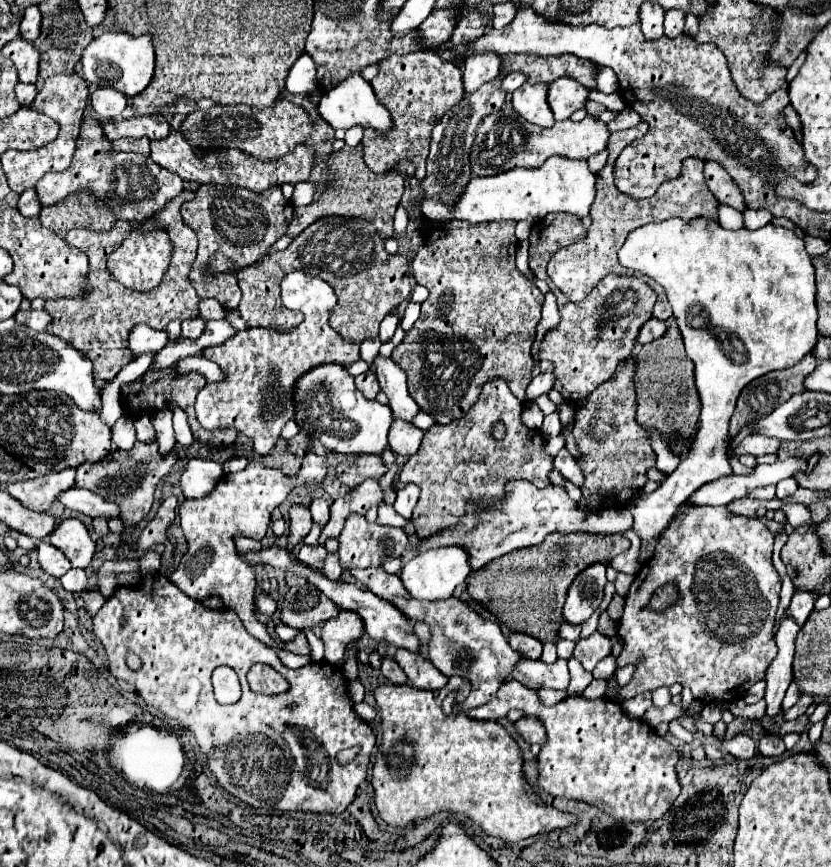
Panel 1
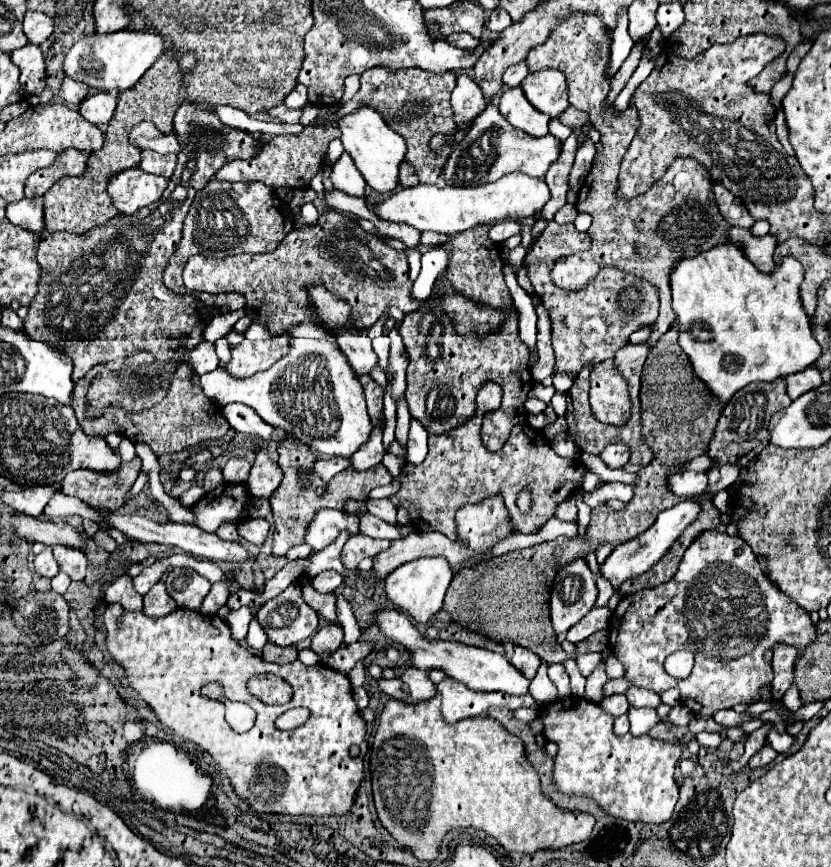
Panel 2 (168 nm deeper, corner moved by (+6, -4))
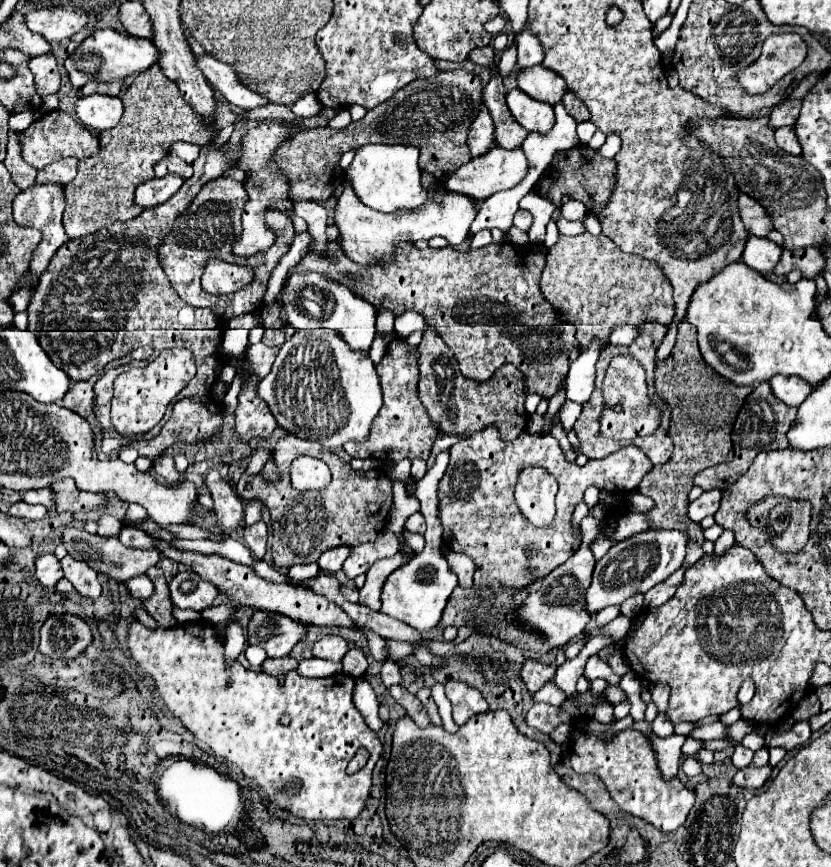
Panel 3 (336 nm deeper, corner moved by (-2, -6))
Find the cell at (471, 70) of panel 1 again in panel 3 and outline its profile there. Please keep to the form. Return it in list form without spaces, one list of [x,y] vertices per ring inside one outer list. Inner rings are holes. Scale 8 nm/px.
[[[482,106],[478,112],[478,118],[472,122],[468,130],[468,146],[470,146],[470,156],[484,156],[494,144],[492,136],[492,118],[488,116],[488,110]]]

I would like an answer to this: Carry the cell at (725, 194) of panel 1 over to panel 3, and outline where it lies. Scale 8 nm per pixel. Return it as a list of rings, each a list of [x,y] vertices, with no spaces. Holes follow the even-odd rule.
[[[740,194],[738,208],[740,208],[742,222],[750,234],[754,234],[758,238],[766,238],[774,230],[772,216],[766,212],[766,208],[758,200],[754,200],[746,194]]]

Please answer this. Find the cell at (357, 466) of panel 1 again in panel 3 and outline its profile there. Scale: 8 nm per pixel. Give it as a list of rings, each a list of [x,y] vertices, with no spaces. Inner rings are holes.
[[[286,434],[278,440],[272,458],[280,474],[278,482],[272,484],[266,482],[260,474],[242,472],[236,484],[236,492],[244,500],[258,500],[268,508],[272,520],[272,556],[276,566],[290,568],[294,564],[310,564],[330,548],[354,548],[362,542],[374,542],[376,536],[386,528],[386,518],[392,508],[392,484],[382,470],[356,472],[334,452],[324,450],[316,442],[300,440],[294,434]],[[296,454],[308,454],[324,460],[332,470],[332,482],[318,492],[300,492],[292,488],[288,468]]]

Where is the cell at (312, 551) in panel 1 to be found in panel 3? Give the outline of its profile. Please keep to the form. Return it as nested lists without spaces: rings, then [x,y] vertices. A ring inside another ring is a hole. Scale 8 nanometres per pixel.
[[[349,643],[349,651],[342,659],[343,673],[358,678],[364,674],[369,666],[362,650],[355,644]]]

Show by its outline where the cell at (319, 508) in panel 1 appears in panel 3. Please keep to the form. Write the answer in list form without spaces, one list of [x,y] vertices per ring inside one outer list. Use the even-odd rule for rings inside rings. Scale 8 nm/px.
[[[332,548],[330,552],[324,552],[324,556],[320,556],[318,566],[326,574],[334,574],[334,572],[338,572],[342,568],[344,560],[348,558],[348,554],[350,554],[348,548]]]

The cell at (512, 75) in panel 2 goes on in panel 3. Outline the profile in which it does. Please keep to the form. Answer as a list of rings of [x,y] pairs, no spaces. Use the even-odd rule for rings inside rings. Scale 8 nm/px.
[[[528,24],[516,34],[514,42],[516,42],[516,50],[518,50],[518,66],[520,68],[530,68],[534,64],[542,64],[542,60],[544,60],[542,44],[536,38],[536,34],[530,32]]]

